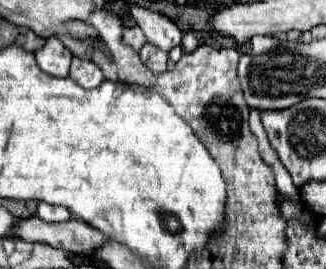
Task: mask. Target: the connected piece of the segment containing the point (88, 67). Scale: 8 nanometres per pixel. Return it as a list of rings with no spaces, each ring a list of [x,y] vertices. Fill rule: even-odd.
[[[75,56],[73,62],[71,62],[69,78],[73,82],[77,82],[79,86],[83,86],[83,88],[95,88],[95,86],[99,86],[103,82],[103,72],[93,60]]]

